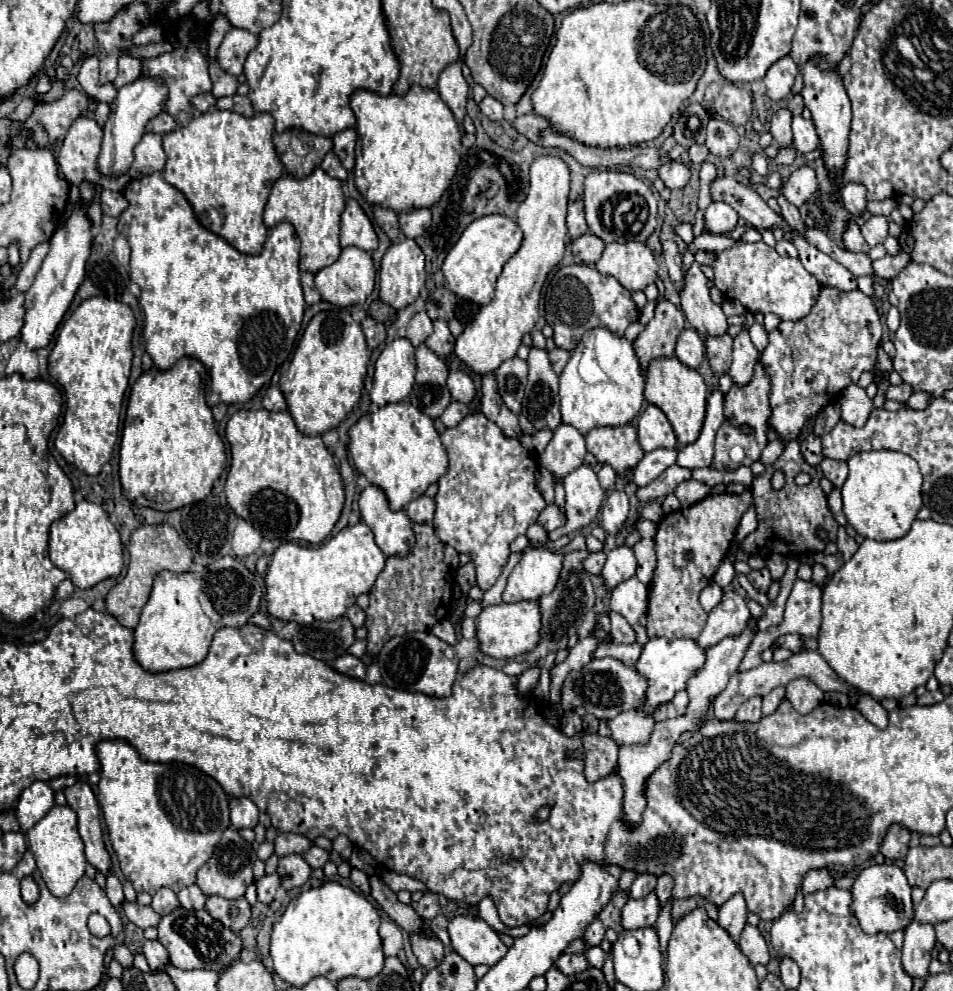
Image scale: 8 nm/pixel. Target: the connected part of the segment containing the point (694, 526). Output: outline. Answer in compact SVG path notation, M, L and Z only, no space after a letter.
M752 492L710 494L698 504L666 514L658 524L656 554L658 564L648 590L648 636L664 638L698 638L708 614L698 602L698 594L712 582L714 572L726 558L742 514L752 506Z

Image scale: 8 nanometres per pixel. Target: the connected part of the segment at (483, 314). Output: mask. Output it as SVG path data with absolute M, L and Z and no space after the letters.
M540 156L532 162L530 166L530 190L526 200L520 204L518 208L518 226L524 232L524 240L520 250L504 264L502 274L498 276L496 282L496 294L492 298L490 304L482 306L478 316L474 318L472 324L468 324L464 328L464 332L460 334L460 338L456 340L456 350L454 354L466 362L476 374L486 374L486 372L494 372L504 360L514 358L516 350L520 346L520 340L526 332L532 332L538 320L538 304L540 304L540 290L542 284L548 276L548 272L564 258L564 250L566 250L566 204L568 204L568 190L570 190L570 170L566 166L566 162L558 156Z

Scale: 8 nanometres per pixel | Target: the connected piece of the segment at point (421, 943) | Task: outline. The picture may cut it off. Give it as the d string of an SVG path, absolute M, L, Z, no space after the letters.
M412 934L410 944L412 944L412 950L414 950L418 962L428 970L436 968L436 964L440 964L440 960L444 960L444 956L446 956L446 948L440 944L438 938Z

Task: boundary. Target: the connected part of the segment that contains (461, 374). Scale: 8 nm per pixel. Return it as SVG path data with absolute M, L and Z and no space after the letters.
M454 370L448 376L448 390L452 394L452 400L468 404L476 396L476 386L472 378L464 370Z

